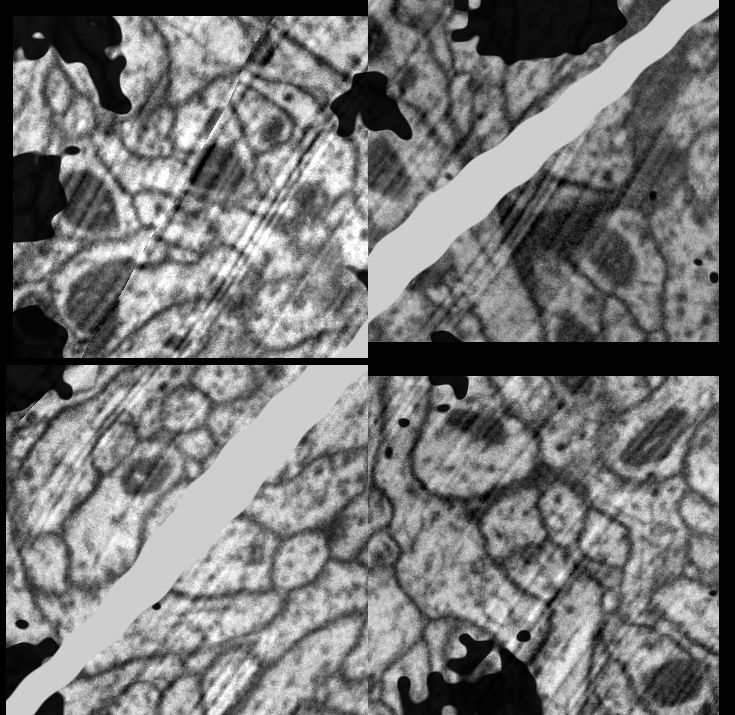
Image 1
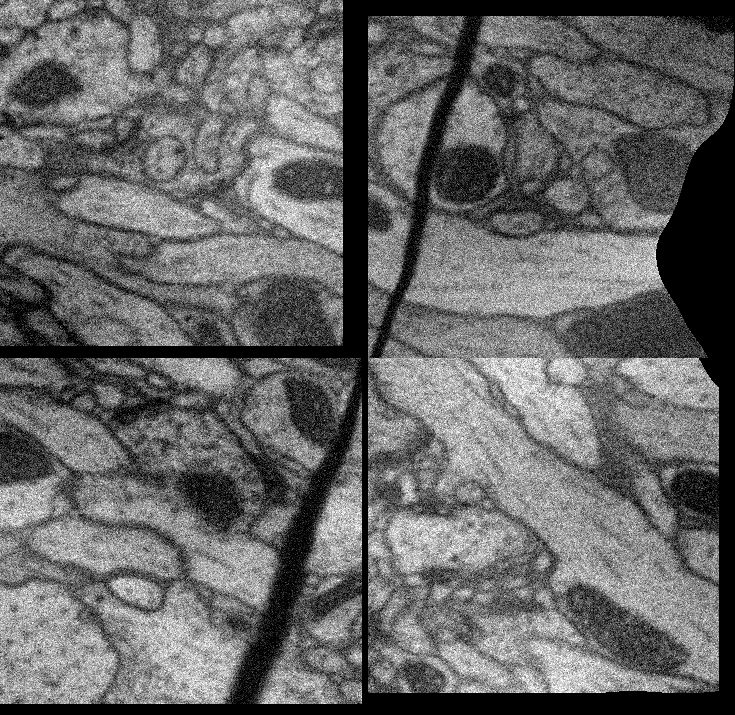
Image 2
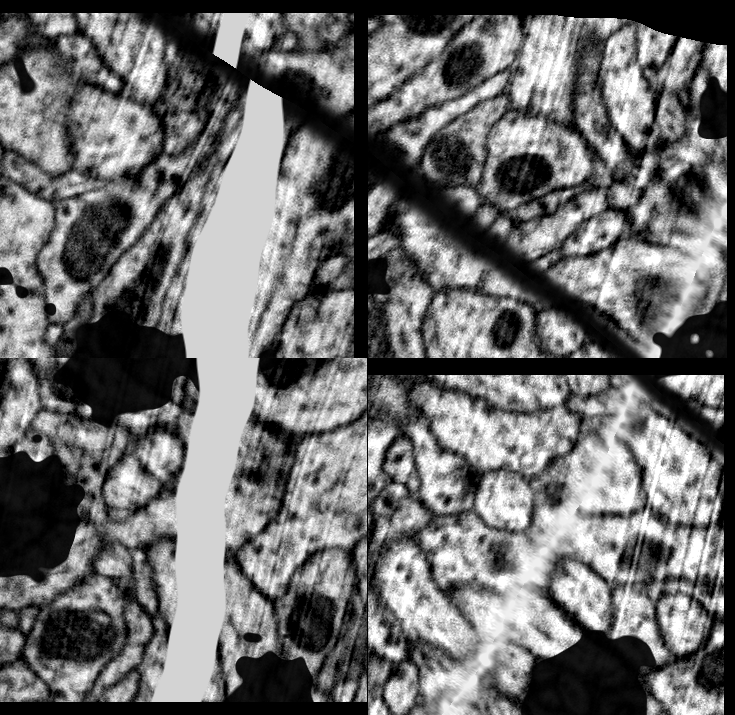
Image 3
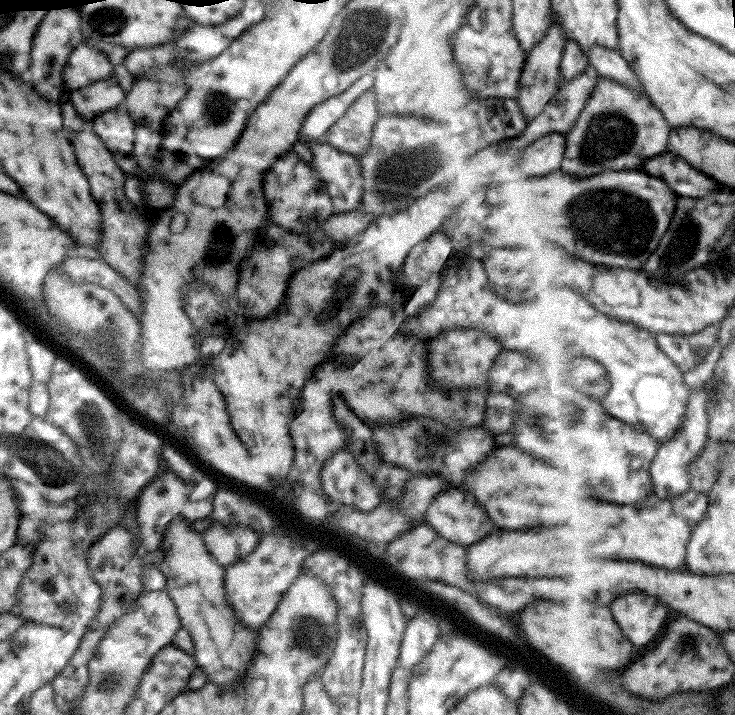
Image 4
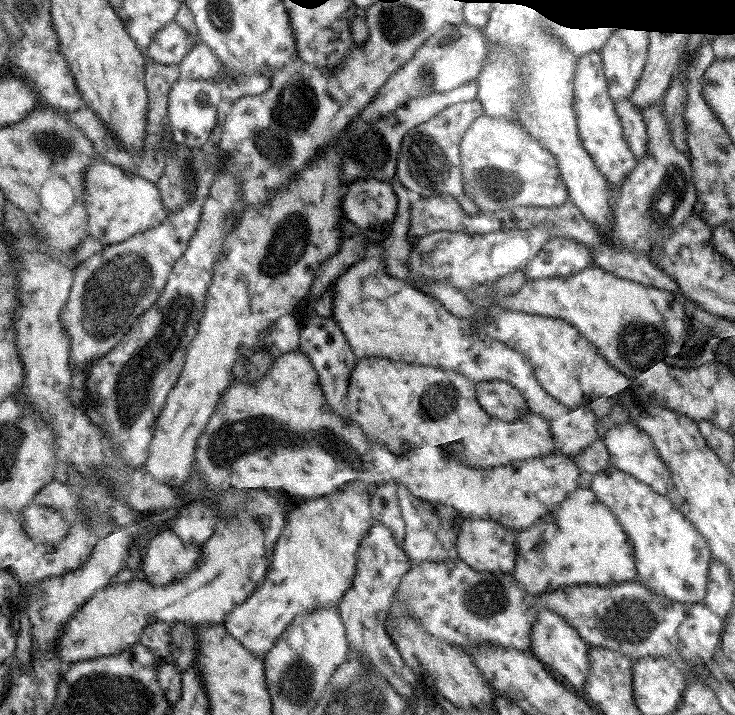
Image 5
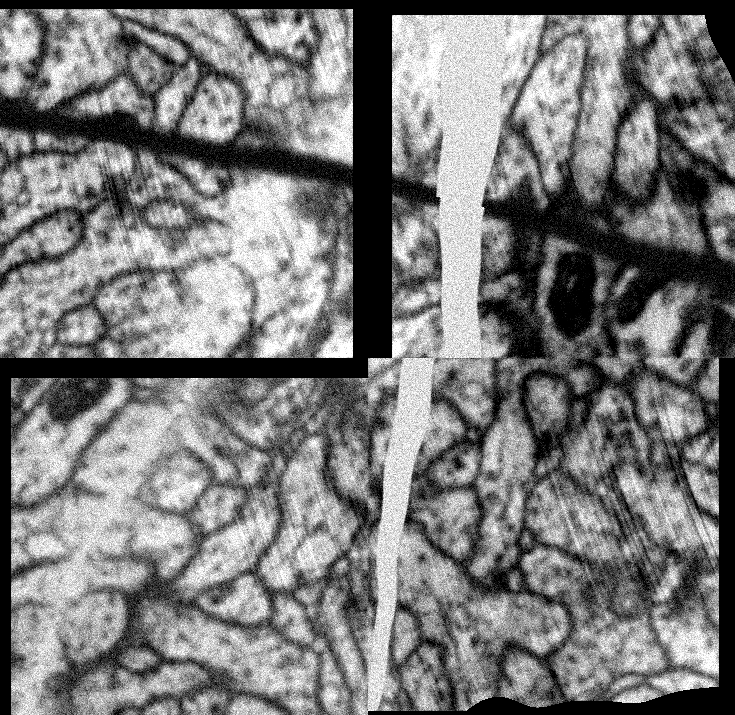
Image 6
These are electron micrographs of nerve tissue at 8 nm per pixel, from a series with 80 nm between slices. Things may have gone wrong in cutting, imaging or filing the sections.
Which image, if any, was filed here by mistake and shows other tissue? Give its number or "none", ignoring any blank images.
2

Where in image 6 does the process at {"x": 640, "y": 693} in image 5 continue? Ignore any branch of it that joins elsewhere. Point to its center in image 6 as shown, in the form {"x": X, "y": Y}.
{"x": 18, "y": 633}

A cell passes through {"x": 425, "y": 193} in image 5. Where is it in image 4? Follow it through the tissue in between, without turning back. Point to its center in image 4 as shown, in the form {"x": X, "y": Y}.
{"x": 352, "y": 132}

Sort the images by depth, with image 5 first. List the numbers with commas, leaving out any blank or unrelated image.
5, 3, 1, 4, 6

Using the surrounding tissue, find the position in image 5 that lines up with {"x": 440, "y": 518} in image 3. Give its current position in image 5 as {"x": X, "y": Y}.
{"x": 429, "y": 562}

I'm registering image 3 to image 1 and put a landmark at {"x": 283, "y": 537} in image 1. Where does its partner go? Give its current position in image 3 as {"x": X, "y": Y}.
{"x": 525, "y": 475}

